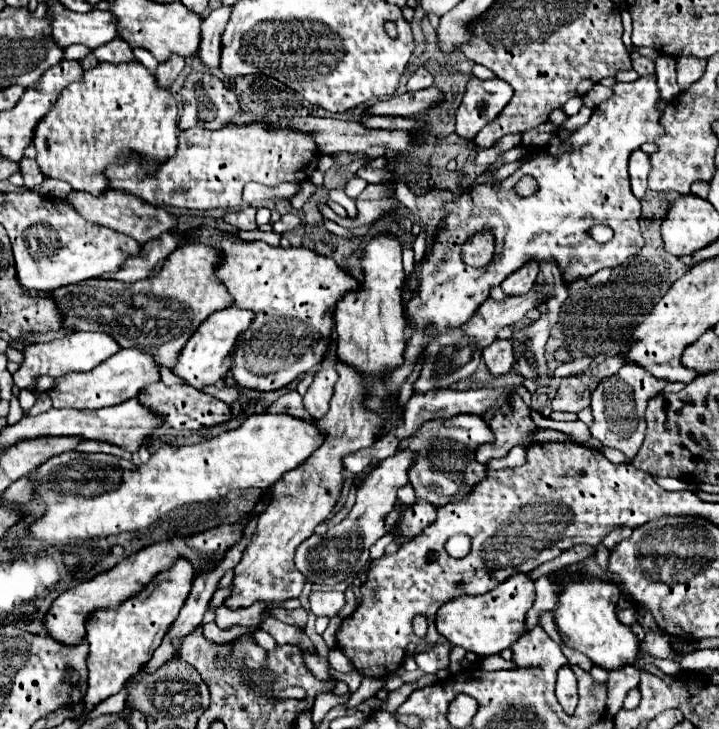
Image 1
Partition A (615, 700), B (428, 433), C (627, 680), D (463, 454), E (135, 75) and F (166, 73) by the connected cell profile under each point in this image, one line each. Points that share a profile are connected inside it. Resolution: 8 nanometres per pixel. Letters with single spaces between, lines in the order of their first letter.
A C
B D
E
F

